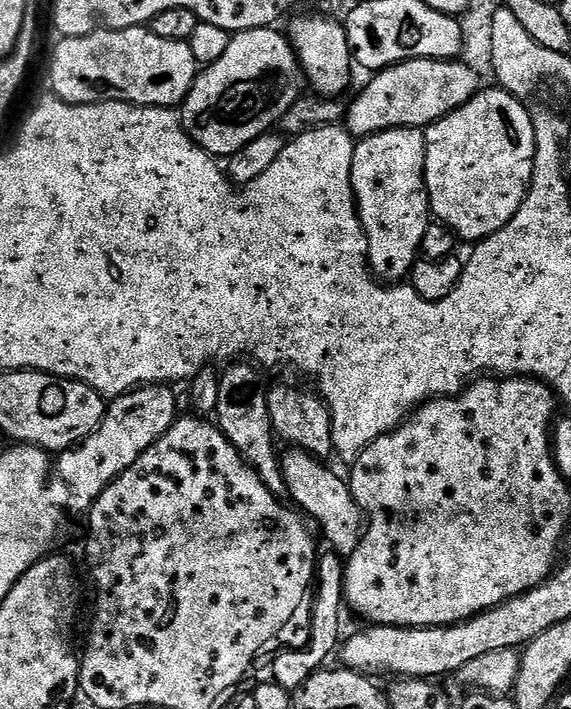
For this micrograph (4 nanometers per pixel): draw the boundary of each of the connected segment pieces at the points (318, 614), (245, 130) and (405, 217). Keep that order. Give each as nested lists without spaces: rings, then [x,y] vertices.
[[[331,550],[323,551],[317,559],[317,570],[314,577],[314,596],[312,606],[312,622],[310,624],[310,640],[306,648],[282,653],[272,664],[273,683],[288,691],[296,691],[302,682],[317,671],[331,653],[335,653],[342,635],[340,636],[340,622],[344,611],[344,562]]]
[[[255,28],[235,33],[226,46],[226,54],[218,58],[218,62],[207,65],[192,83],[190,94],[184,100],[178,115],[180,123],[190,139],[201,148],[217,158],[233,156],[246,142],[254,142],[254,138],[263,132],[271,132],[279,125],[282,114],[294,106],[294,102],[302,95],[302,69],[296,51],[292,49],[292,41],[283,31],[271,28]]]
[[[391,128],[373,136],[365,136],[356,144],[352,159],[352,193],[356,195],[356,213],[360,216],[361,230],[368,244],[368,266],[373,277],[384,282],[400,282],[411,273],[413,264],[420,256],[422,234],[426,234],[430,223],[430,209],[428,207],[428,191],[424,188],[424,133],[419,128]]]

